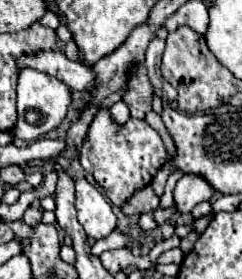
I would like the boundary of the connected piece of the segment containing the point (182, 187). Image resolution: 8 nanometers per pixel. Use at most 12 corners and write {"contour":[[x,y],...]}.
{"contour":[[184,175],[176,183],[174,201],[180,213],[190,213],[214,195],[200,175]]}

